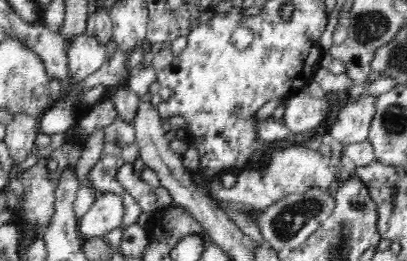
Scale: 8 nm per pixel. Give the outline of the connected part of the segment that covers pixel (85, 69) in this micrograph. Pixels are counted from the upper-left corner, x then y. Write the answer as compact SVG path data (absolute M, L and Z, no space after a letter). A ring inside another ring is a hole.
M84 34L72 38L66 46L68 68L75 80L84 80L87 76L100 70L106 60L106 46L102 45L96 37Z

